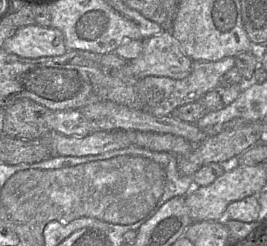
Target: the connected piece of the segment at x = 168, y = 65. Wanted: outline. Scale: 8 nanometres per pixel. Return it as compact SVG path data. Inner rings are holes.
M163 31L145 40L143 51L139 57L128 60L124 66L110 69L109 73L128 81L140 81L147 76L169 77L180 80L190 74L191 66L192 60L184 54L178 40L170 31Z

